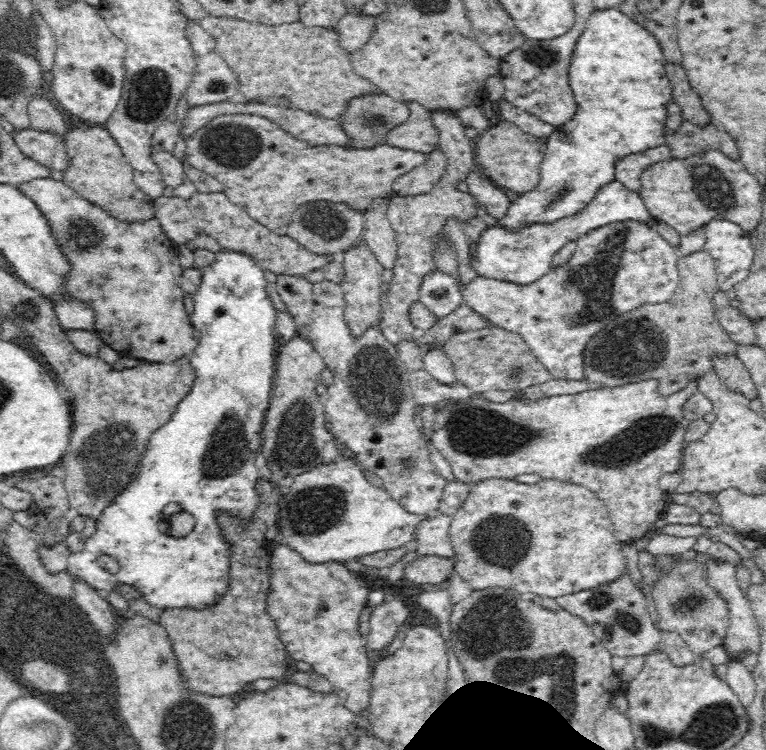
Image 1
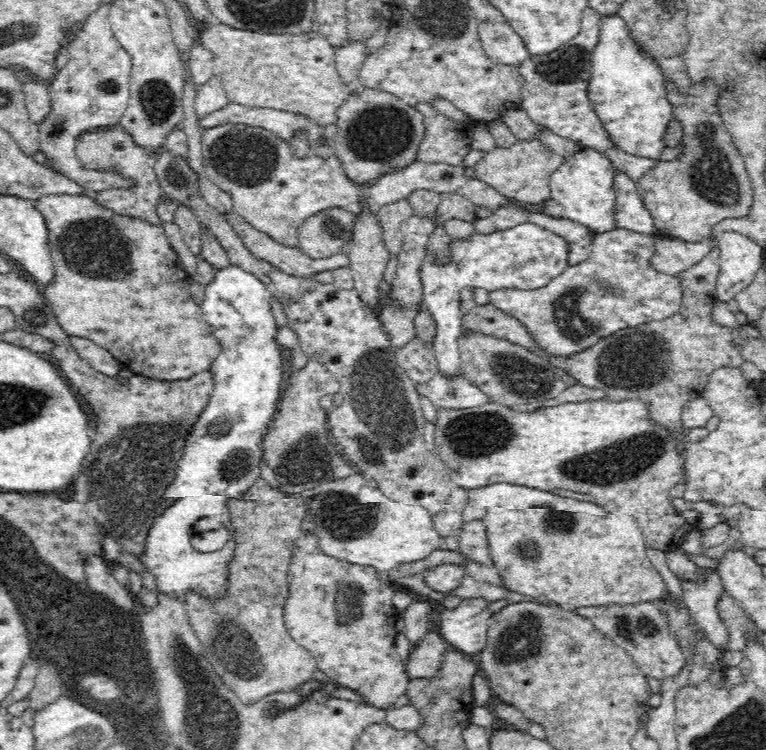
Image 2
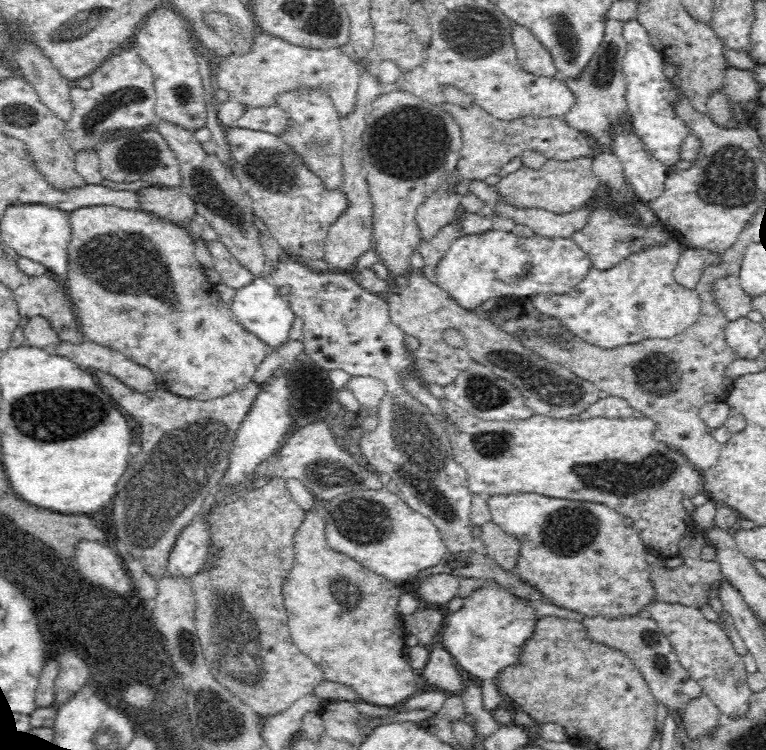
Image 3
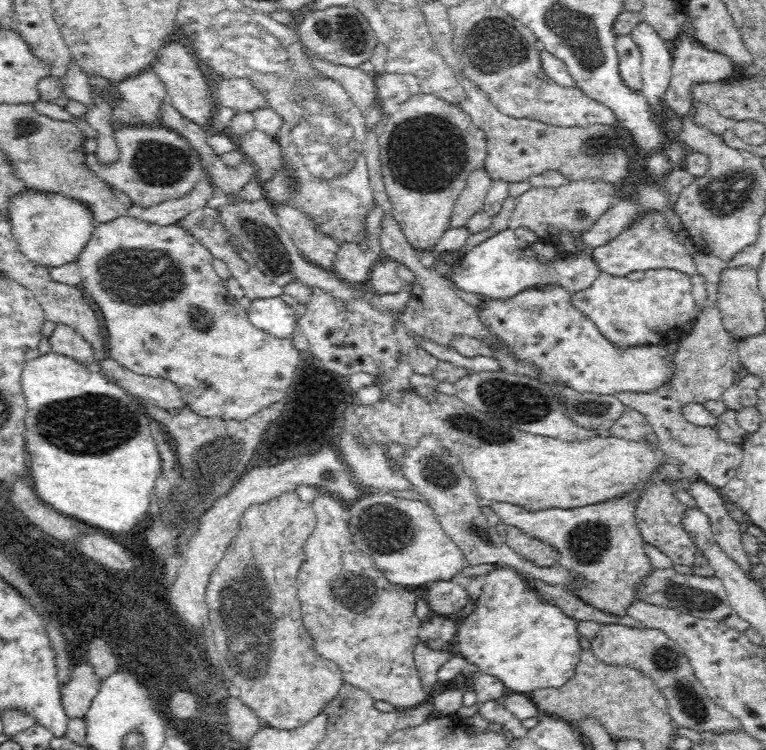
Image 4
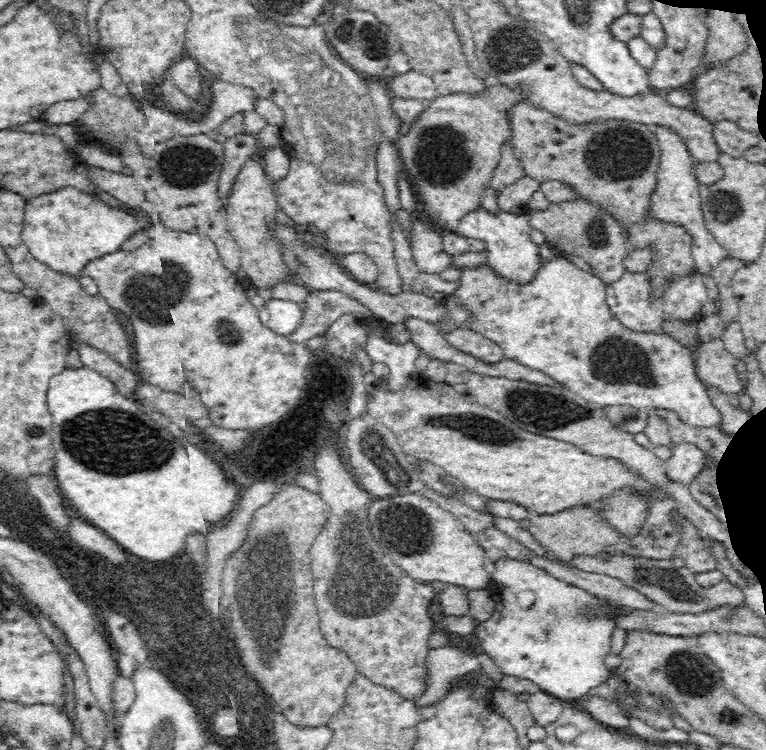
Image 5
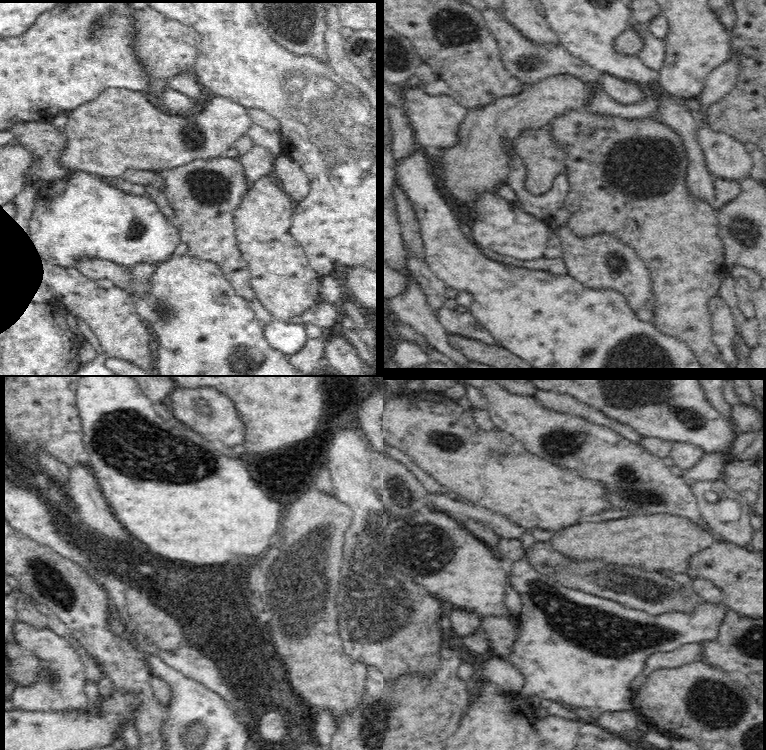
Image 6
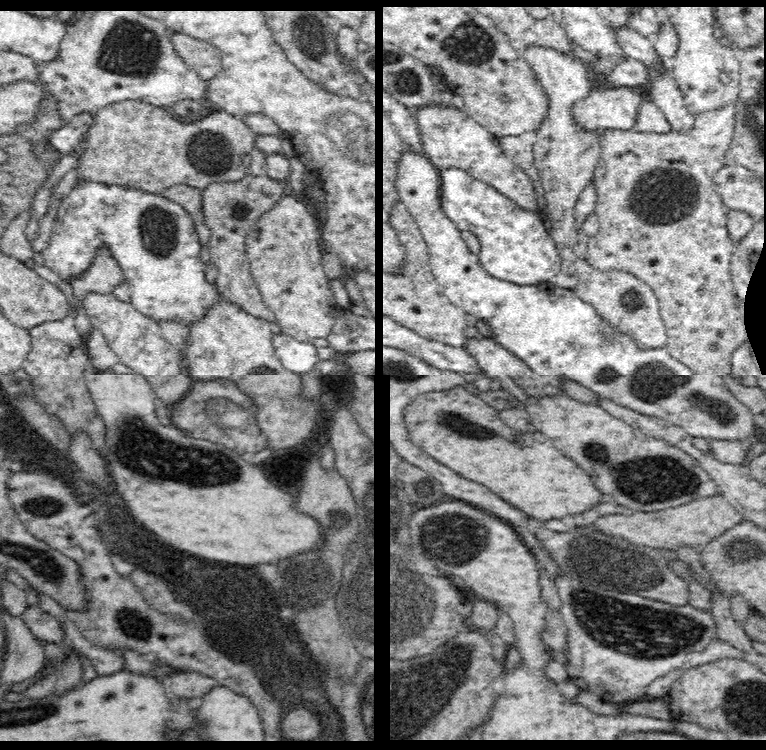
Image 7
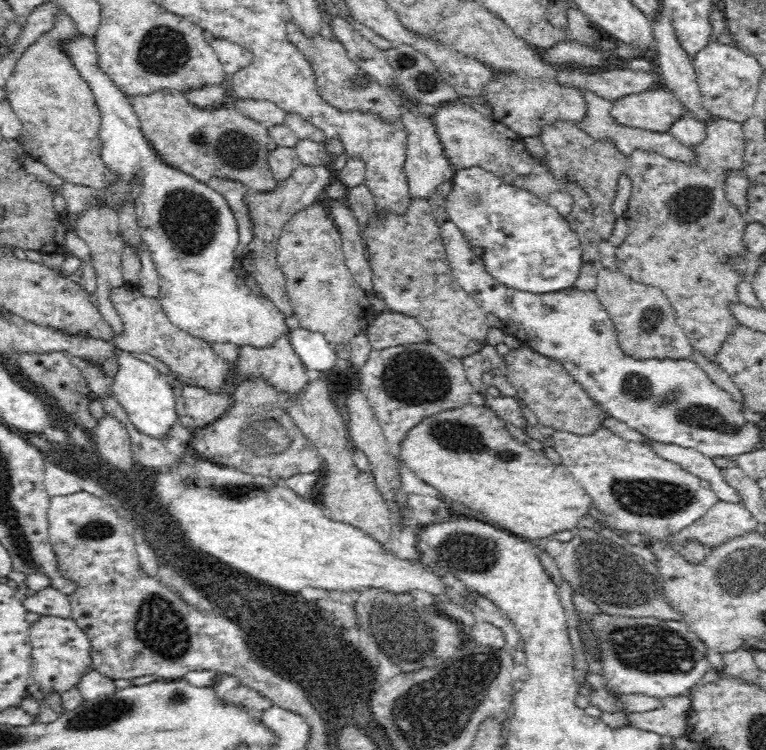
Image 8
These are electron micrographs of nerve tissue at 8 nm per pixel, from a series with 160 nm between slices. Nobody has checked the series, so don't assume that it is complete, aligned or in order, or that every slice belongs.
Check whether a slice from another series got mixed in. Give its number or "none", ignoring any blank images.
none

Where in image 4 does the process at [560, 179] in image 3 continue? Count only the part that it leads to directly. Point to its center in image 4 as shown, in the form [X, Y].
[575, 205]

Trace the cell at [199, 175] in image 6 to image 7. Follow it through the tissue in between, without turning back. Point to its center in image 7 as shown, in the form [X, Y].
[229, 208]

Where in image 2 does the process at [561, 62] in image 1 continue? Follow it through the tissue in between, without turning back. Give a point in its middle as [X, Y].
[552, 90]

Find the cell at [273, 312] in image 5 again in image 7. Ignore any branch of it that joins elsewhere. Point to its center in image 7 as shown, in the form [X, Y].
[299, 356]

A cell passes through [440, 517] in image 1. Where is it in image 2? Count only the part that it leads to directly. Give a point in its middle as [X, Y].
[471, 544]

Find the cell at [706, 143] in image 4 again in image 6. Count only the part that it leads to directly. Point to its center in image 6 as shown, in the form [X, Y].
[749, 227]

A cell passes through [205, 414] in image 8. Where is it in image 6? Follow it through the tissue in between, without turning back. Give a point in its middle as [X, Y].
[155, 384]

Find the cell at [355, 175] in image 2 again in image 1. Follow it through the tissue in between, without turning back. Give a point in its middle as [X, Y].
[367, 118]

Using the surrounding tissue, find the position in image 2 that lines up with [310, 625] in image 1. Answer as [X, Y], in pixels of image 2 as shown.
[320, 625]

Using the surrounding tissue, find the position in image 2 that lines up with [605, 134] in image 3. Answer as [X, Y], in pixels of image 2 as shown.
[595, 134]

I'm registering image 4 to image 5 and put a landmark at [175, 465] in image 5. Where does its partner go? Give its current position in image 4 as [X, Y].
[174, 457]

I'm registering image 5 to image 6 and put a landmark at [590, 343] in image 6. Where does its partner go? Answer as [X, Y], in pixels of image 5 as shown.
[589, 343]

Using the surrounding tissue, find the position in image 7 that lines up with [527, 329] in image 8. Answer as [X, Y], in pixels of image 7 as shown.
[524, 336]

